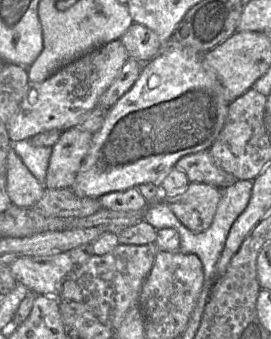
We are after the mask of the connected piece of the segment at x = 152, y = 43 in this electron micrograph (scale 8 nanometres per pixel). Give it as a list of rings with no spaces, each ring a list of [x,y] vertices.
[[[132,23],[120,37],[129,57],[141,63],[146,63],[155,57],[162,48],[162,41],[151,29]]]

